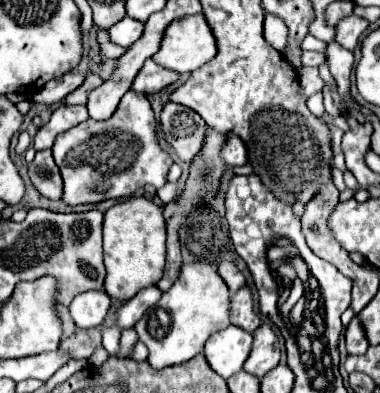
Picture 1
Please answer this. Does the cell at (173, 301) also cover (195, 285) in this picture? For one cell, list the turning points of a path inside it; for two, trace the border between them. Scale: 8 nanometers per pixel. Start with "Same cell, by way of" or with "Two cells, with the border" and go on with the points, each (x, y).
Same cell, by way of (184, 297)

